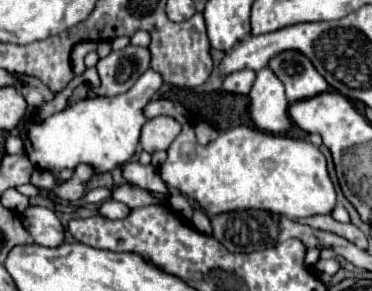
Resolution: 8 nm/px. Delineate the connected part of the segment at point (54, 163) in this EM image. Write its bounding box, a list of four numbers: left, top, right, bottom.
[19,68,163,172]

